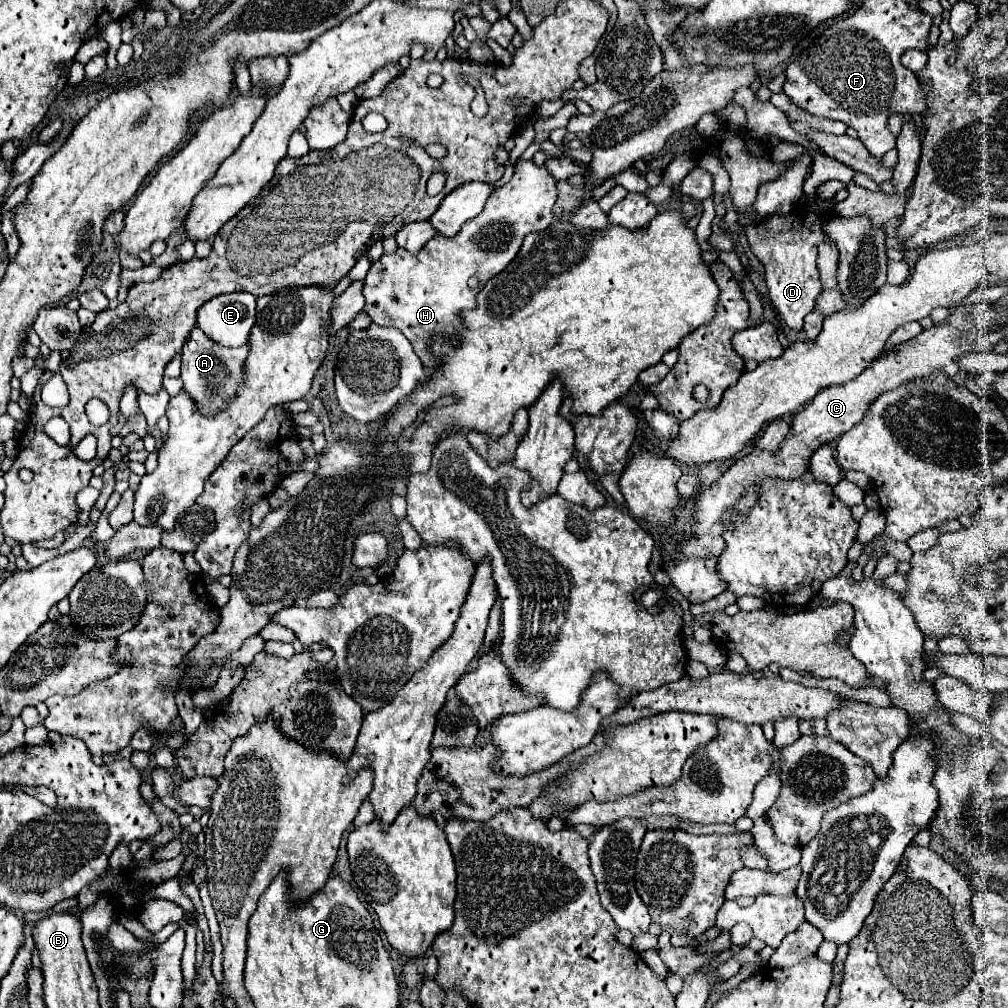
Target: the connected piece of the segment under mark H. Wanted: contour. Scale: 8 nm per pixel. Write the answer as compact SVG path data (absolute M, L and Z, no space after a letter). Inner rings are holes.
M532 160L516 162L512 180L508 184L504 184L502 188L498 188L496 192L492 192L482 214L468 220L456 236L448 238L444 234L438 234L416 254L410 254L410 252L404 252L404 248L398 248L396 252L384 254L380 260L372 262L372 266L366 274L366 280L364 280L364 298L366 298L364 312L368 312L372 322L376 322L380 326L398 328L412 342L422 364L428 370L436 368L440 364L440 360L430 352L430 338L438 336L438 334L446 334L446 338L452 342L452 346L458 346L460 334L466 330L462 312L476 308L478 290L468 288L468 278L476 276L482 286L492 276L502 272L518 254L520 244L526 234L544 230L552 224L552 220L554 220L552 208L556 204L556 198L558 198L556 180L542 166L536 166Z

